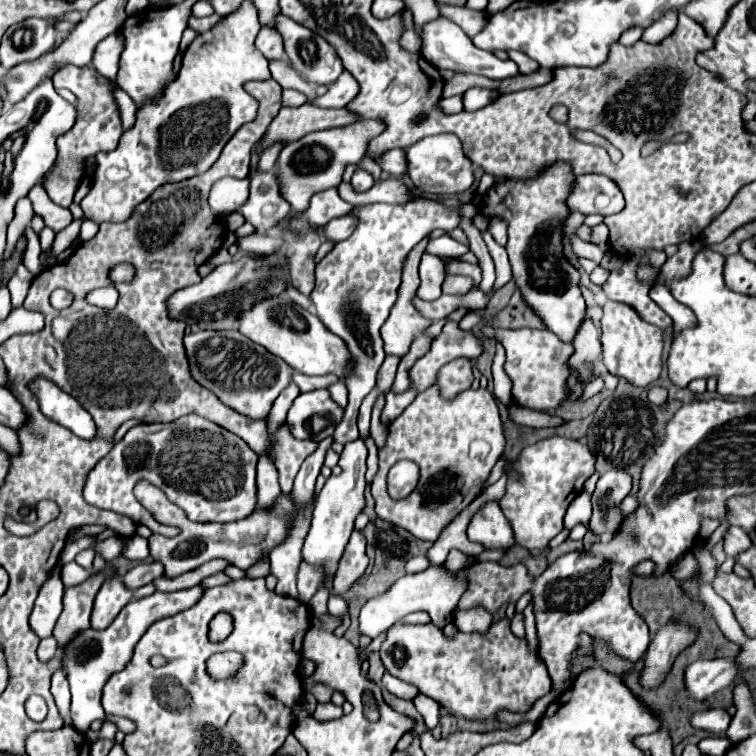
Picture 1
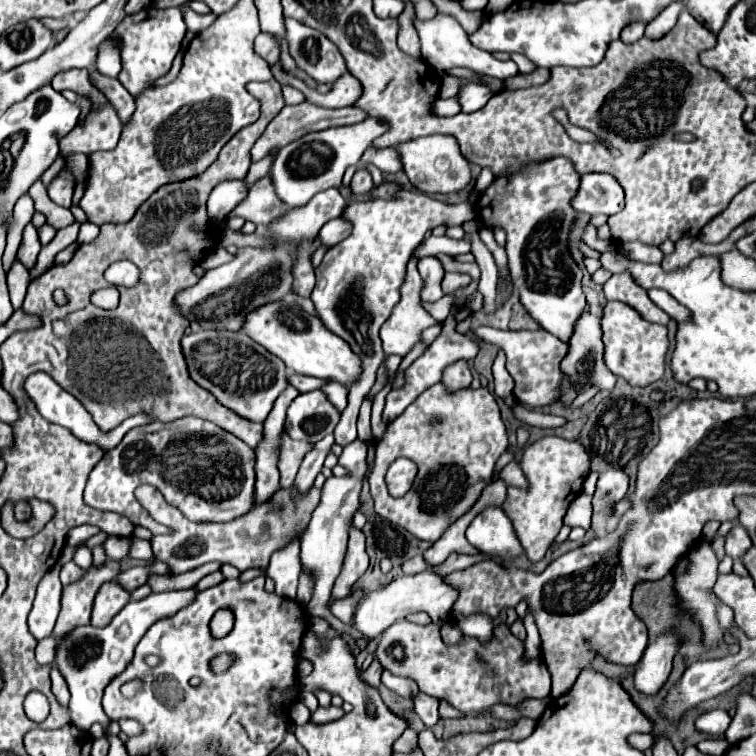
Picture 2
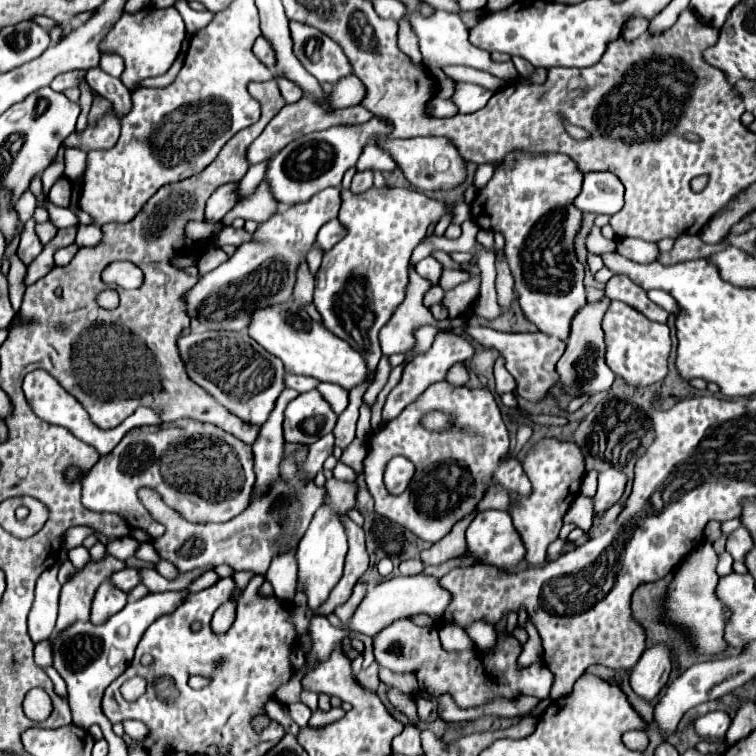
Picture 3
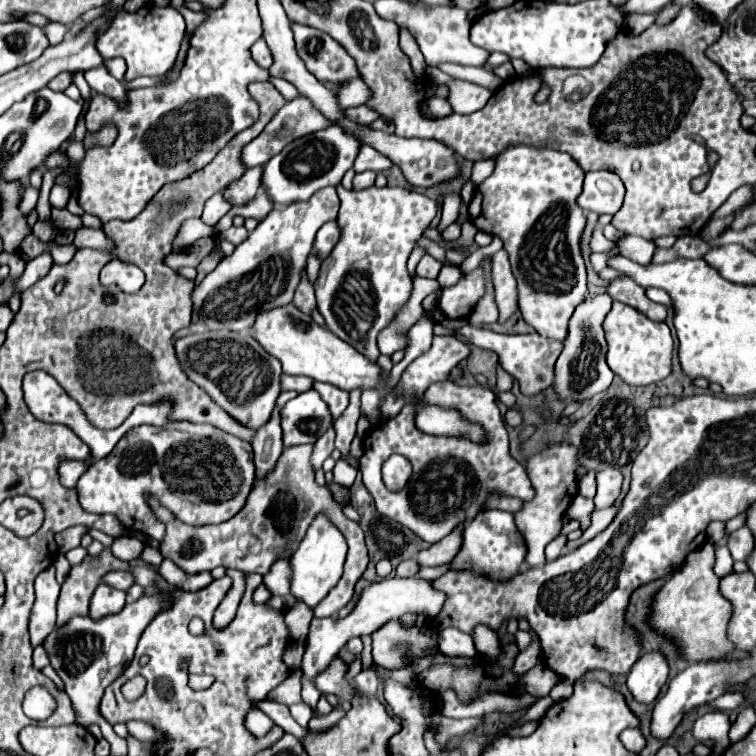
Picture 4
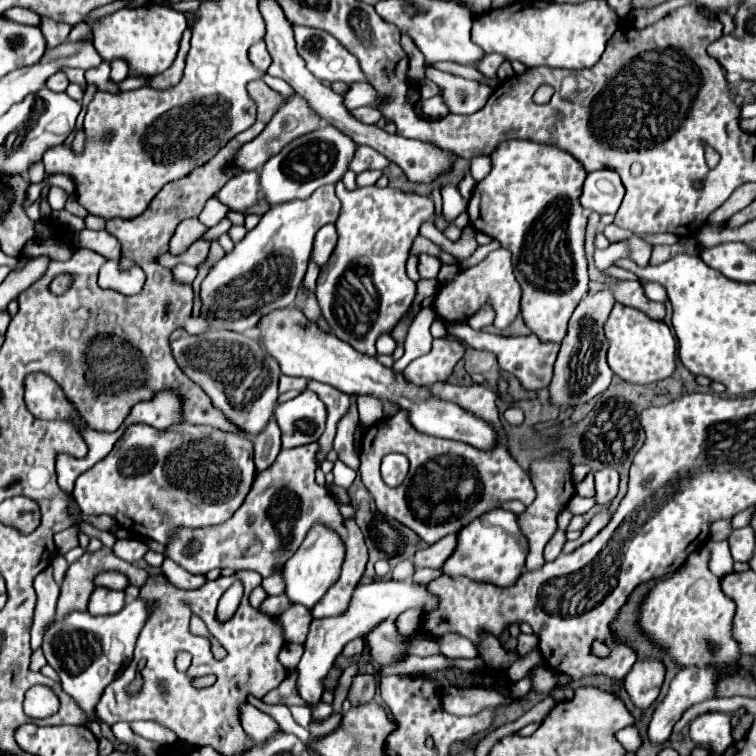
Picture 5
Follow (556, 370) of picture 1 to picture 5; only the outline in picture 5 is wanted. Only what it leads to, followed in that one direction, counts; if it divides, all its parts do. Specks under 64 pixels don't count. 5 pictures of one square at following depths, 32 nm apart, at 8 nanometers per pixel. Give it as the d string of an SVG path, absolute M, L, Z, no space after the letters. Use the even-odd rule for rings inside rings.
M458 324L450 328L450 334L460 338L466 346L470 348L478 348L478 350L490 350L498 356L498 364L502 370L506 370L508 374L516 376L522 384L524 390L536 392L540 388L546 388L552 380L552 368L560 350L560 344L552 344L546 340L540 340L538 336L530 334L530 336L498 336L498 334L490 334L484 330L474 330L468 324Z

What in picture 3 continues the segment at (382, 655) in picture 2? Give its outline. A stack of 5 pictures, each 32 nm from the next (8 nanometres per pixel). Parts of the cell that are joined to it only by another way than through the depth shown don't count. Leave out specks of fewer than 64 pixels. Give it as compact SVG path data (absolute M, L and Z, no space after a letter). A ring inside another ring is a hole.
M398 620L390 626L386 626L376 638L374 638L374 656L376 656L376 662L392 672L410 672L416 676L418 684L420 684L420 690L430 694L430 696L442 696L442 694L450 694L452 700L456 702L458 708L476 708L476 706L482 706L482 704L488 704L490 700L494 698L508 698L508 700L516 700L520 696L536 696L540 700L548 698L550 694L550 686L552 686L552 672L548 672L546 664L544 662L534 662L532 666L528 668L520 668L518 666L518 656L522 652L522 644L508 632L498 632L496 636L496 644L488 650L488 652L482 652L476 648L476 644L472 644L472 652L448 652L442 648L440 644L440 638L438 638L438 626L432 624L432 626L416 626L414 622L410 620Z

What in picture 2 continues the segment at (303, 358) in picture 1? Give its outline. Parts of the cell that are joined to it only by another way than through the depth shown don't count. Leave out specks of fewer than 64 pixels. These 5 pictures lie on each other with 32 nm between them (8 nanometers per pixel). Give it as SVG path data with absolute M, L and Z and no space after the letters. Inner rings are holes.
M276 300L248 312L242 324L242 332L246 332L254 342L264 346L270 354L282 358L290 372L330 378L346 386L360 376L360 360L350 350L350 346L342 338L326 330L318 316L304 312L294 300Z

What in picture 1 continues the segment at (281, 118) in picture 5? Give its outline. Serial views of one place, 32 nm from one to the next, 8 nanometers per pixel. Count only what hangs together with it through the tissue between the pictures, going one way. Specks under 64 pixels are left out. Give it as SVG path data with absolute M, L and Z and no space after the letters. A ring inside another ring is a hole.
M304 104L300 108L282 108L268 126L262 150L278 140L280 142L298 140L310 132L326 130L334 126L346 126L354 120L358 120L358 116L346 108L324 110L314 104Z

